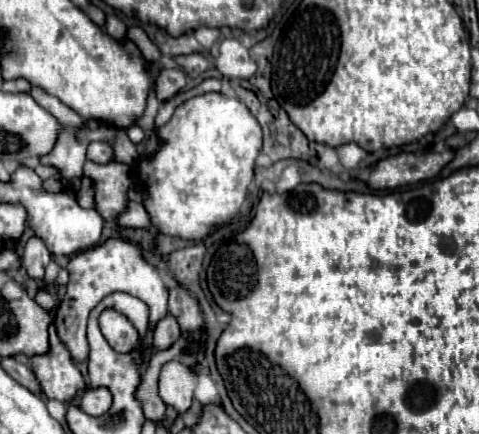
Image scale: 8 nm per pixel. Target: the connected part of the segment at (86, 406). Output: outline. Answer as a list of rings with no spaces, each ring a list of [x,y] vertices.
[[[106,387],[86,389],[82,395],[82,401],[80,401],[80,407],[84,413],[100,417],[108,412],[112,401],[112,394]]]

